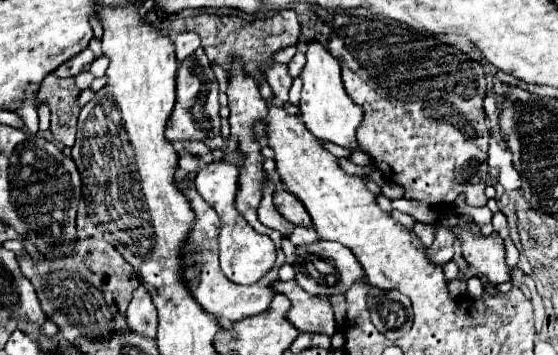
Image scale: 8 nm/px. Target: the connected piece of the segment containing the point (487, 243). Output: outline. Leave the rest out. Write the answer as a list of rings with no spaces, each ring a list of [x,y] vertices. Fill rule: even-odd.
[[[496,231],[488,237],[476,237],[472,233],[462,233],[458,241],[462,243],[462,253],[468,265],[480,271],[488,283],[500,285],[500,283],[510,281],[512,269],[506,263],[504,241]]]

